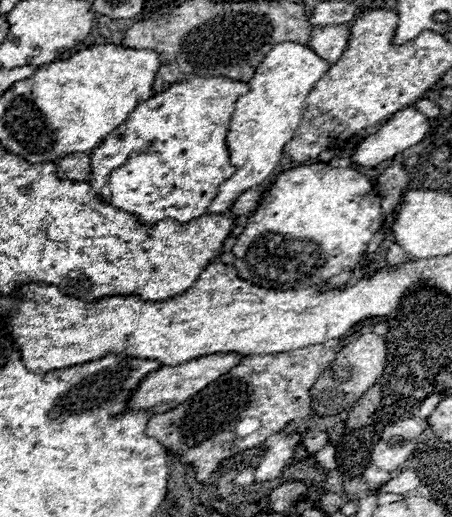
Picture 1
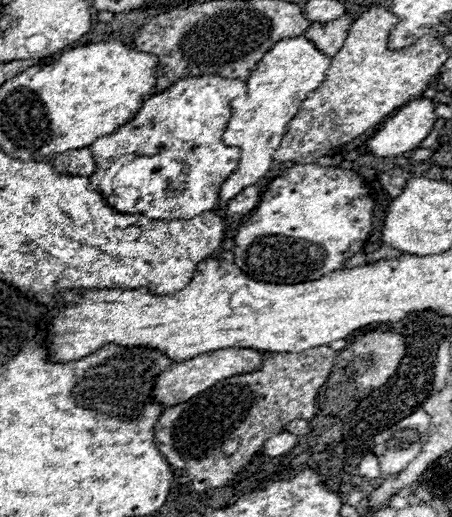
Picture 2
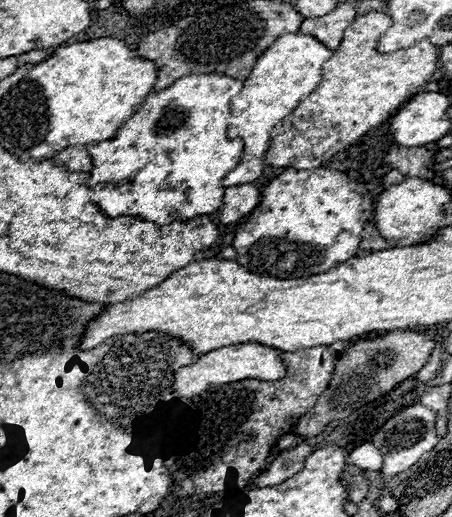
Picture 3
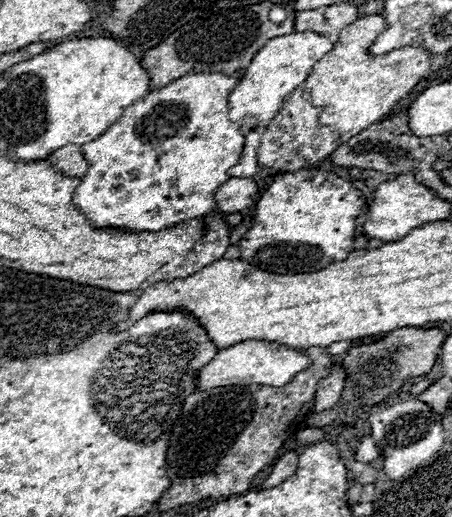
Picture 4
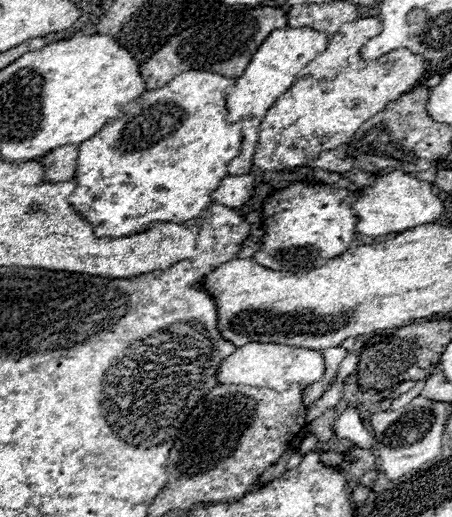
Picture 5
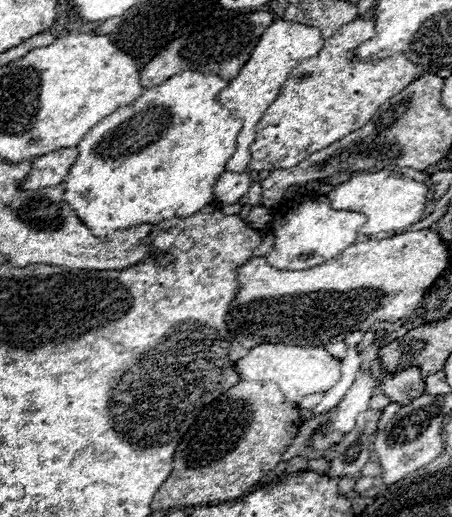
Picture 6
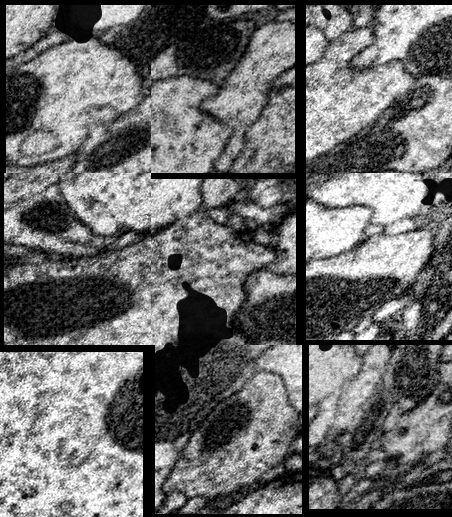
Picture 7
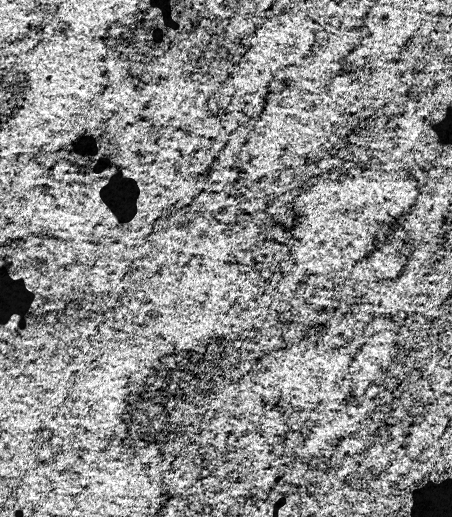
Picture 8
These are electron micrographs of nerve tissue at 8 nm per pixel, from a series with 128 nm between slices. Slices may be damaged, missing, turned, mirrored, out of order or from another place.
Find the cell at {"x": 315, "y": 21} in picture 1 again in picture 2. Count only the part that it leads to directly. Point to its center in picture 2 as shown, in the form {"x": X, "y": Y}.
{"x": 322, "y": 10}

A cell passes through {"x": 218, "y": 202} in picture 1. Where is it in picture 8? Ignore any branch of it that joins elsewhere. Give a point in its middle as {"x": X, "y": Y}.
{"x": 284, "y": 39}

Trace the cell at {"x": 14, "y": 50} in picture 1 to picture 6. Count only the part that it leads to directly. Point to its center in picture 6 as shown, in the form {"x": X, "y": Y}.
{"x": 1, "y": 20}

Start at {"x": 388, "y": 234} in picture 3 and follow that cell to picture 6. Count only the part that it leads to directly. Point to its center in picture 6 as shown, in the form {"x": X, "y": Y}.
{"x": 392, "y": 202}

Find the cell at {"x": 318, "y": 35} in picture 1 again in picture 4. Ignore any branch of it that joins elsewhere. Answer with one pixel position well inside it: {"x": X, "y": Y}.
{"x": 330, "y": 20}

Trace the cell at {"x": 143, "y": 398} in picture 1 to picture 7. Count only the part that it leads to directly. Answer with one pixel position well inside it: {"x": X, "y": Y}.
{"x": 315, "y": 365}

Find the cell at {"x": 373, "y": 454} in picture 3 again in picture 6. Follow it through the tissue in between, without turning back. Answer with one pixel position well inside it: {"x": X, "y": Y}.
{"x": 357, "y": 400}

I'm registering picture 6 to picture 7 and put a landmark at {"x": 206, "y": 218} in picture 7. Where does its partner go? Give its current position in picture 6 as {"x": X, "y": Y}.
{"x": 212, "y": 212}

